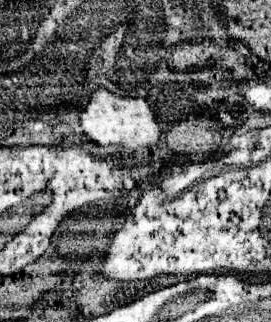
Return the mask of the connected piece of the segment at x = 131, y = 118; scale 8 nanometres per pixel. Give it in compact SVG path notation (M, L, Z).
M97 88L89 104L81 108L79 120L83 126L83 132L99 146L119 146L123 152L135 152L139 146L157 144L161 130L155 122L151 106L143 98L129 98L129 96L117 96L109 92L107 88Z

